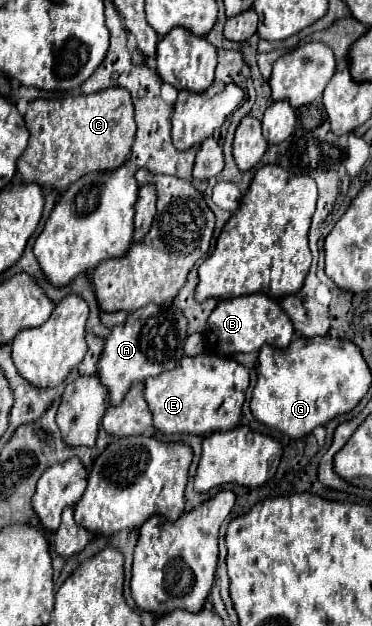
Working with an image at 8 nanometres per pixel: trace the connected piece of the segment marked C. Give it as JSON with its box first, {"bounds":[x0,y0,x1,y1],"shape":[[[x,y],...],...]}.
{"bounds":[17,88,135,192],"shape":[[[105,88],[95,94],[61,100],[33,100],[25,114],[25,124],[31,138],[17,162],[17,170],[27,182],[51,186],[59,192],[89,172],[125,164],[135,136],[133,102],[125,88]]]}

